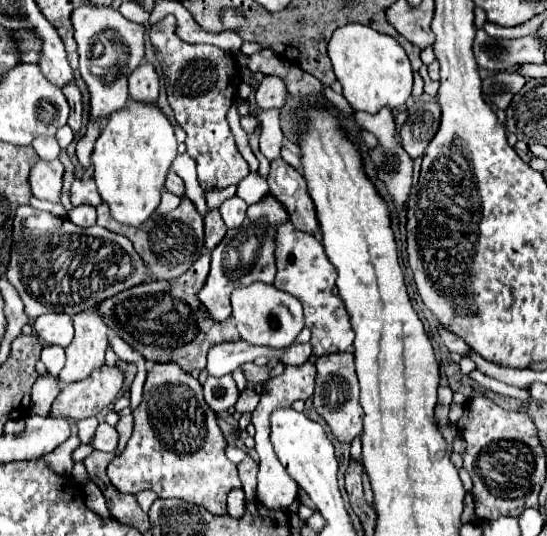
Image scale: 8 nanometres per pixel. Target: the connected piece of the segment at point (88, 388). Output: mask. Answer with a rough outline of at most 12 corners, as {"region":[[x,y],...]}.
{"region":[[103,367],[63,387],[49,417],[95,417],[113,403],[123,373]]}

